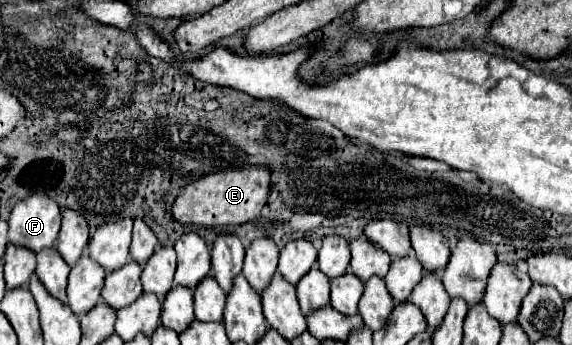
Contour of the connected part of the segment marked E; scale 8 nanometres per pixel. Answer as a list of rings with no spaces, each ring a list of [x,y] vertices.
[[[247,167],[247,169],[227,169],[221,173],[205,175],[189,183],[177,195],[173,203],[173,219],[181,225],[201,225],[205,229],[217,229],[223,225],[243,225],[255,221],[269,197],[269,171]]]

